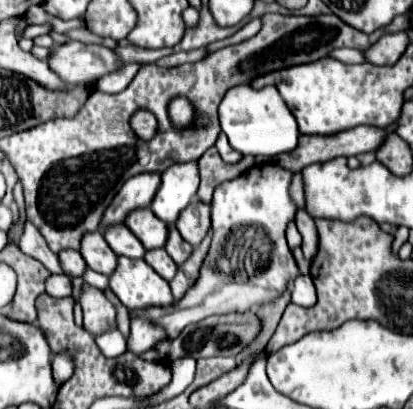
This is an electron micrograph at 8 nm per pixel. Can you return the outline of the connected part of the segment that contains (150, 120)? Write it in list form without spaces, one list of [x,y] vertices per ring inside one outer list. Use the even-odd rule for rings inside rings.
[[[139,110],[139,112],[135,112],[133,118],[131,118],[131,128],[133,128],[133,132],[135,132],[139,138],[149,140],[149,136],[153,138],[153,134],[155,134],[155,130],[157,130],[157,120],[155,120],[155,116],[153,116],[151,112]]]

